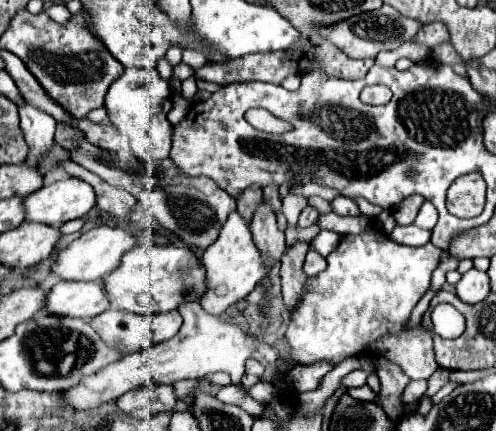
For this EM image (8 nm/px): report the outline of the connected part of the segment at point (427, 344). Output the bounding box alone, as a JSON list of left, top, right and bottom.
[286,229,442,381]

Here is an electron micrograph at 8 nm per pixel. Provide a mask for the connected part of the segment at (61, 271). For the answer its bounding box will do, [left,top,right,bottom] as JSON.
[52,227,138,281]

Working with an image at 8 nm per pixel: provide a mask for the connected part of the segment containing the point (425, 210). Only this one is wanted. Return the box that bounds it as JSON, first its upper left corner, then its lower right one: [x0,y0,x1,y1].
[414,201,438,229]

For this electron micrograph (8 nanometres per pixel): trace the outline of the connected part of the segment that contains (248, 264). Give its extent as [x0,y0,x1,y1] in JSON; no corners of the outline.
[200,211,268,317]

